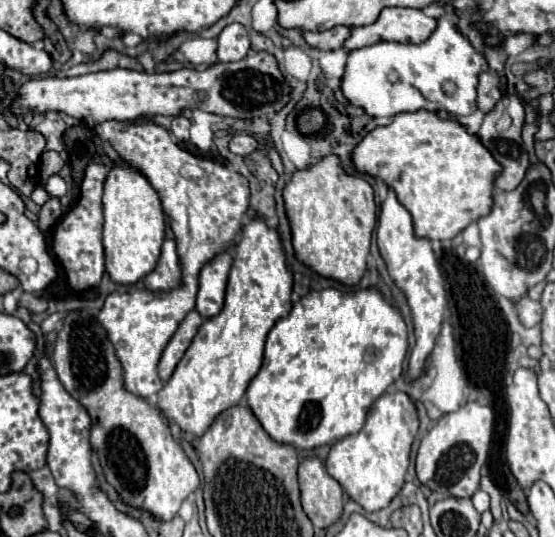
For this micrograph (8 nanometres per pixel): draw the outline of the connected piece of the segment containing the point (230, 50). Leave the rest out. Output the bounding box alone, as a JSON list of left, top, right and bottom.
[219,23,249,61]

